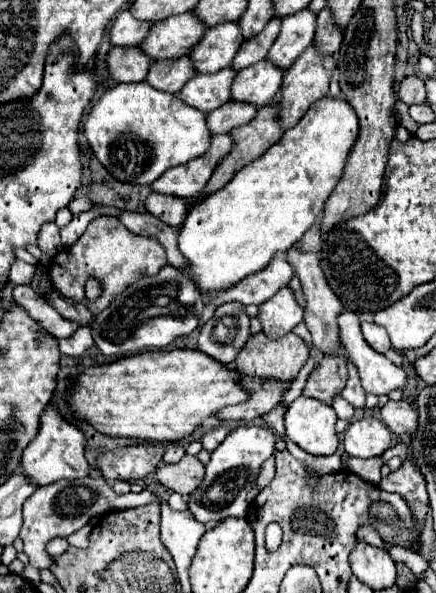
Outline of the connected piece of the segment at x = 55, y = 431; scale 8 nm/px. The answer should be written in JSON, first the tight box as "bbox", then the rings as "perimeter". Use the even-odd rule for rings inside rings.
{"bbox":[21,406,89,486],"perimeter":[[[47,406],[41,414],[41,426],[33,442],[23,450],[21,456],[21,472],[29,478],[31,484],[47,486],[57,480],[74,480],[89,474],[89,464],[85,460],[85,436],[79,428],[67,424],[53,406]]]}

